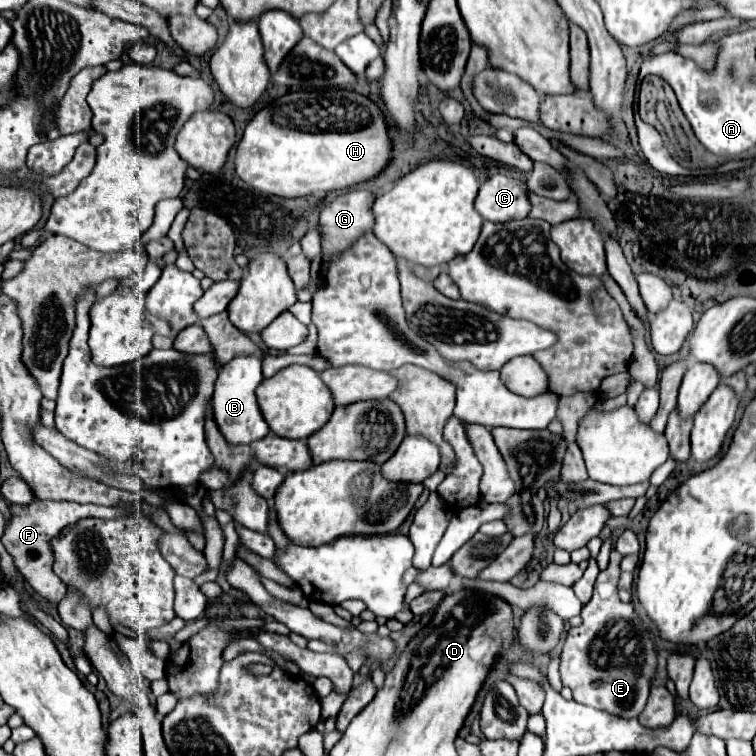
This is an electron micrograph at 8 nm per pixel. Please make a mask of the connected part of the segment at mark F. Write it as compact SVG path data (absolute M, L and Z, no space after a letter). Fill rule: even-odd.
M34 500L28 506L10 506L10 522L4 528L4 536L2 536L2 544L8 550L8 554L14 558L16 568L22 572L22 576L32 582L30 586L34 588L34 592L48 600L58 604L64 598L66 586L62 584L62 580L58 580L58 576L54 576L52 572L52 548L50 548L50 540L56 538L62 528L78 522L80 518L116 518L120 514L126 514L124 508L114 508L114 506L96 506L96 504L78 504L78 502L56 502L56 500Z

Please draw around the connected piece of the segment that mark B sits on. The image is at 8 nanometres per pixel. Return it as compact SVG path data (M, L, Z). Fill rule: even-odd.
M238 356L232 362L228 362L222 372L218 374L214 396L212 396L212 408L214 408L214 422L218 424L218 430L230 444L250 444L254 440L262 440L270 428L262 418L262 412L256 402L256 388L264 380L262 376L262 362L254 356Z

